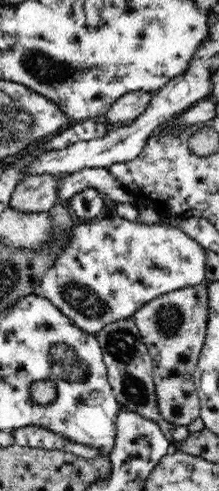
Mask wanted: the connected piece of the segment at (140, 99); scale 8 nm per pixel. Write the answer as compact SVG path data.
M139 91L119 96L119 99L115 100L115 103L109 107L109 111L100 119L105 121L105 123L108 121L110 126L116 125L120 127L127 125L137 119L137 116L147 109L147 105L149 105L149 101L151 101L154 94Z

